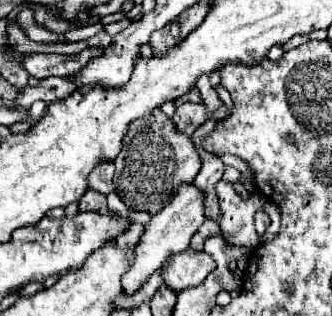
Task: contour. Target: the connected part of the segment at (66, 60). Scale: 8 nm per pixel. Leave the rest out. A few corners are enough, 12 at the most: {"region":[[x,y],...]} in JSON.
{"region":[[87,47],[77,55],[31,53],[25,71],[31,77],[65,77],[81,71],[101,51]]}

